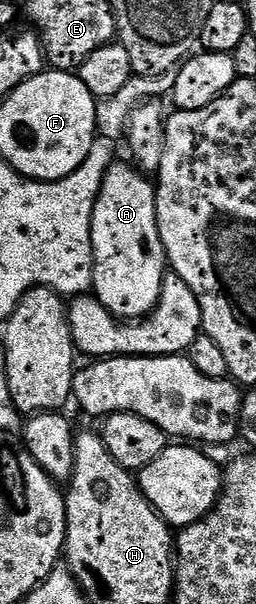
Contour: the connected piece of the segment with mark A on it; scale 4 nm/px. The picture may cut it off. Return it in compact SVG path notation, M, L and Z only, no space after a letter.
M115 161L103 175L102 187L92 212L92 294L115 318L141 320L153 312L158 302L162 280L168 273L168 263L156 220L155 183L151 179L149 182L139 169L126 162Z

